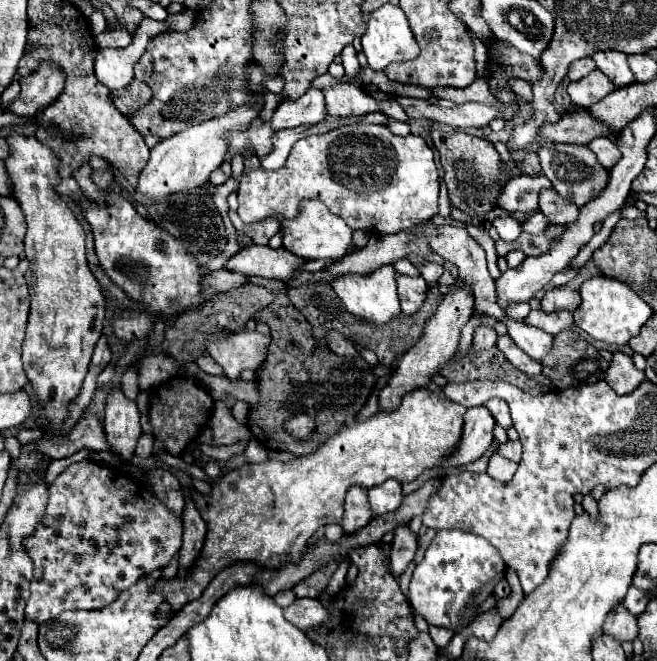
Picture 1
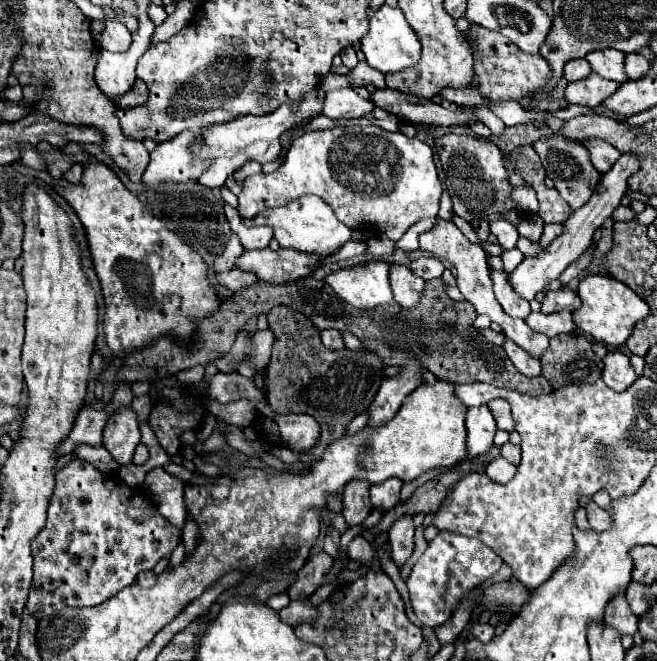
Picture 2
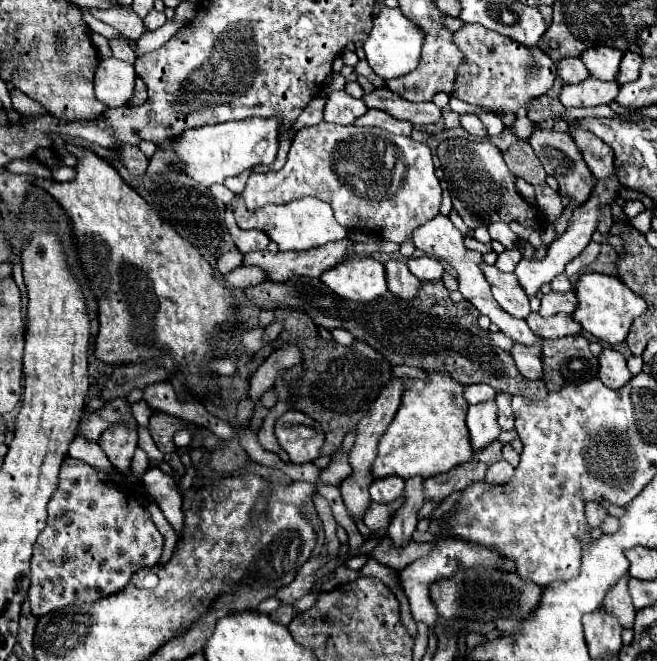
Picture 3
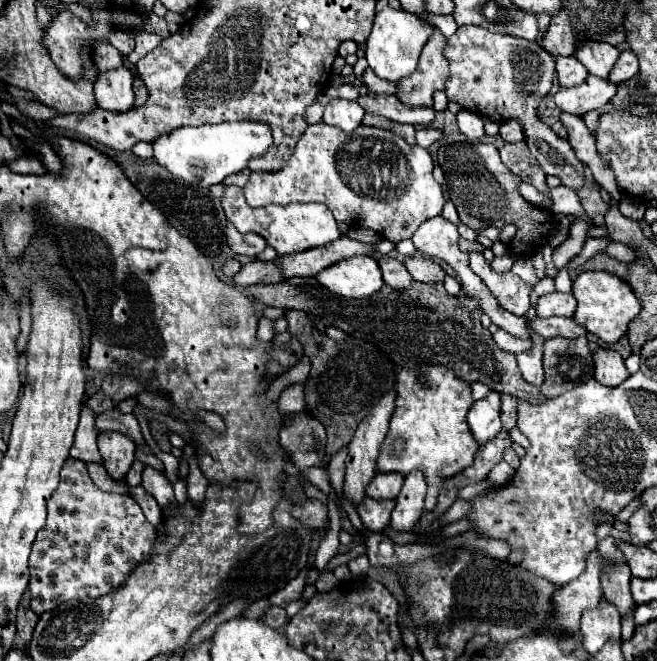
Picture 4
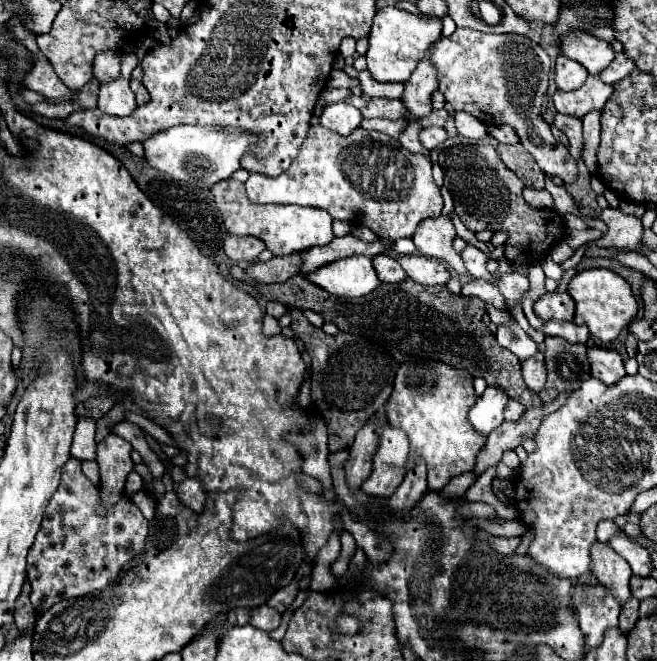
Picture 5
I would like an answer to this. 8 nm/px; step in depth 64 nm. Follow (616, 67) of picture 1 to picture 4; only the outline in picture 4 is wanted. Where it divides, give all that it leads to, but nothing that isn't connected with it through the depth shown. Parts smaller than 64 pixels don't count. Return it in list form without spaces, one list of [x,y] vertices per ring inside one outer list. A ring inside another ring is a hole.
[[[582,44],[582,48],[574,52],[574,58],[580,60],[588,72],[598,78],[608,78],[608,72],[612,70],[618,56],[620,52],[610,44]]]

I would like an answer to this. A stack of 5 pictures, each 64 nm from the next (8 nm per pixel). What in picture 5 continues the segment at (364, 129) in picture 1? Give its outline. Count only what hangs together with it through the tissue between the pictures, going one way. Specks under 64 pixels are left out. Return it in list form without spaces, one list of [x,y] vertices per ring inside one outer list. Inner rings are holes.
[[[312,126],[300,154],[278,178],[250,174],[248,198],[254,204],[298,204],[326,210],[332,218],[370,228],[380,240],[412,238],[420,220],[437,217],[443,208],[440,188],[432,180],[432,164],[410,154],[398,140],[356,128],[350,136]]]

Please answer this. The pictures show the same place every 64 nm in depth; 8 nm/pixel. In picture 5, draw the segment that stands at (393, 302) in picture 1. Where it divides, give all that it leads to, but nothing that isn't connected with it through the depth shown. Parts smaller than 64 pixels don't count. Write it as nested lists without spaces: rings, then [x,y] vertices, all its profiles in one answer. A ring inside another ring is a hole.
[[[352,256],[342,258],[338,262],[330,262],[318,268],[318,272],[306,274],[306,278],[312,284],[324,288],[326,292],[344,298],[366,296],[380,284],[372,260],[364,256]]]

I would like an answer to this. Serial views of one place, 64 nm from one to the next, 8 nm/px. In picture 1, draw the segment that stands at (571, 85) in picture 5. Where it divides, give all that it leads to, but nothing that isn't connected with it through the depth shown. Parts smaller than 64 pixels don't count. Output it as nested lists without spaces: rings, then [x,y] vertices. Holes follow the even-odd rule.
[[[592,58],[576,60],[576,62],[570,64],[570,68],[568,68],[568,78],[570,78],[570,80],[580,80],[580,78],[588,76],[594,68],[596,68],[596,64],[594,64]]]

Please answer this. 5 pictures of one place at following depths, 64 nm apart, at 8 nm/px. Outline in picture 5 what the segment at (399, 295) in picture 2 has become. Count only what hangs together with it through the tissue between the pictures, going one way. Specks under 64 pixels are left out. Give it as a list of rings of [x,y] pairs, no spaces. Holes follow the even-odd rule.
[[[388,254],[374,256],[372,264],[374,264],[374,270],[378,272],[378,276],[380,276],[382,282],[396,284],[396,282],[402,282],[406,278],[406,272],[402,270],[402,266],[394,258],[390,258]]]

